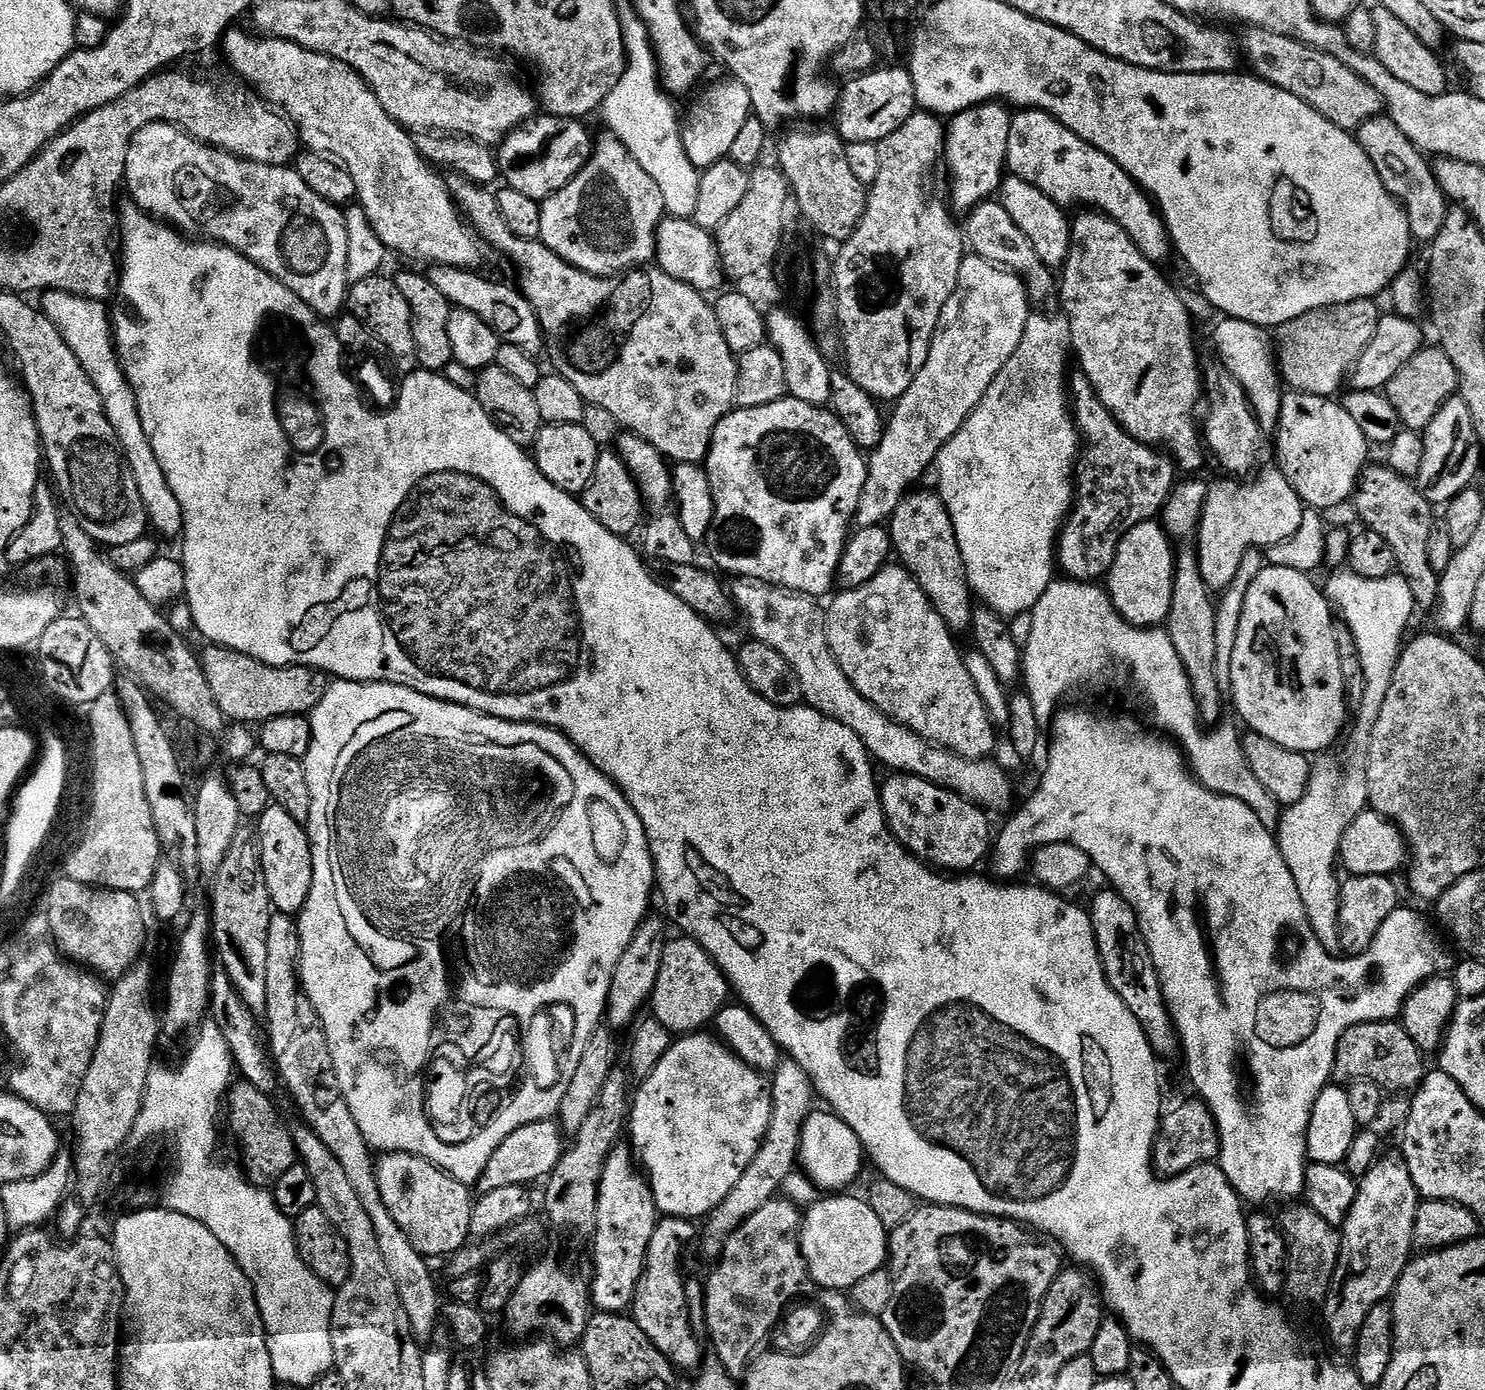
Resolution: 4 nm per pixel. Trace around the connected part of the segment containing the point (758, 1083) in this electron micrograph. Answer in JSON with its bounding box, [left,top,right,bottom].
[626,1034,772,1221]

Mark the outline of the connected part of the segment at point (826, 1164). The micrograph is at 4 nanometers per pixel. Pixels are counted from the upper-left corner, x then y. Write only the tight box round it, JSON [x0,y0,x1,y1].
[798,1110,866,1192]

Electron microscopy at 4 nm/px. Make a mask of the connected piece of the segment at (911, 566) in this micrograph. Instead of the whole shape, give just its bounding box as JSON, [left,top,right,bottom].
[890,491,974,634]

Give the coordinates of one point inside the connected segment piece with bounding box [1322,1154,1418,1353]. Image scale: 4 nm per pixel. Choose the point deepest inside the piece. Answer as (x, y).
(1376, 1243)

